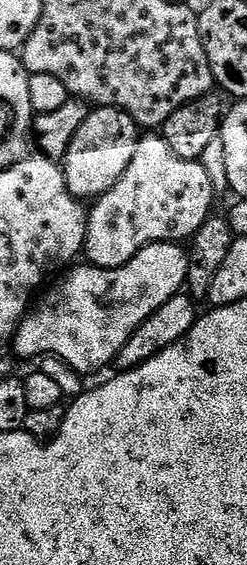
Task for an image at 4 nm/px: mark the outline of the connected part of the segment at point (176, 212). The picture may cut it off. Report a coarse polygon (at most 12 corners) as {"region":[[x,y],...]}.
{"region":[[146,135],[88,213],[84,257],[122,271],[215,212],[201,161]]}

